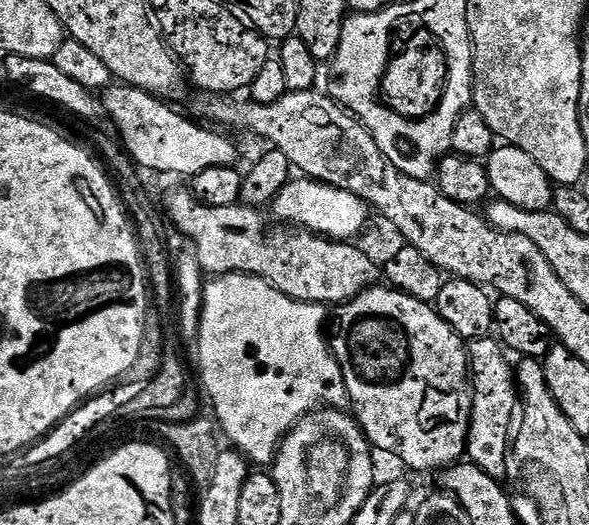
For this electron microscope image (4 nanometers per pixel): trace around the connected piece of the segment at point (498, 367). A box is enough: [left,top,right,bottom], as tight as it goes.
[467,335,519,479]

